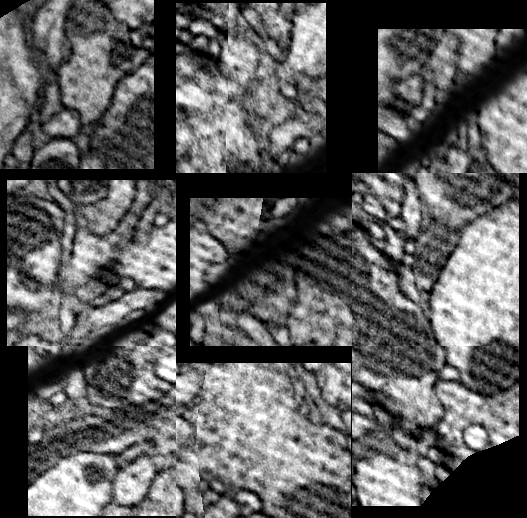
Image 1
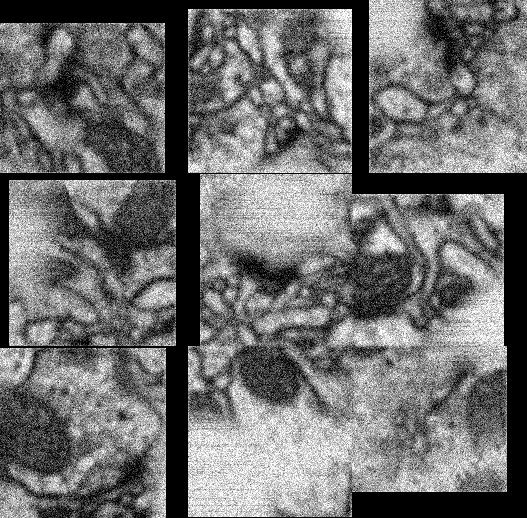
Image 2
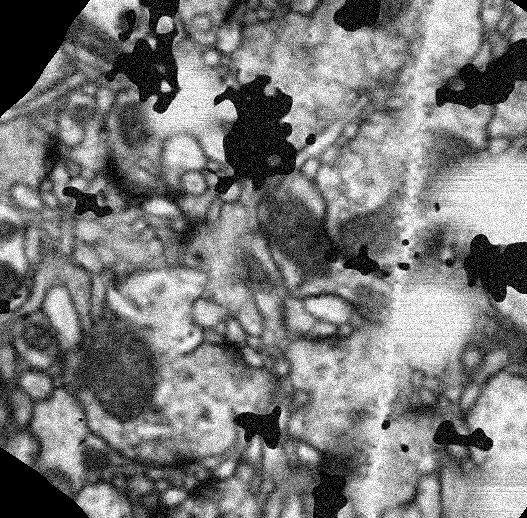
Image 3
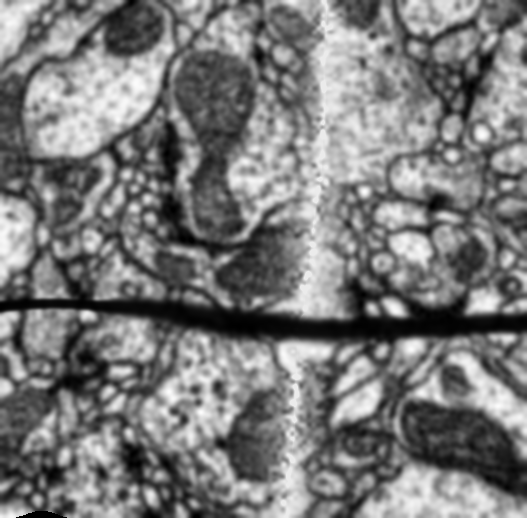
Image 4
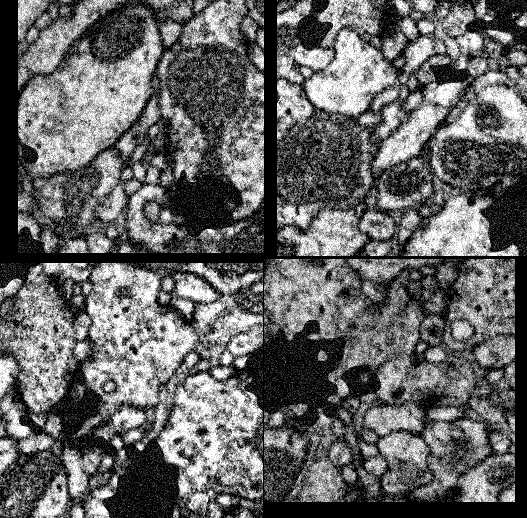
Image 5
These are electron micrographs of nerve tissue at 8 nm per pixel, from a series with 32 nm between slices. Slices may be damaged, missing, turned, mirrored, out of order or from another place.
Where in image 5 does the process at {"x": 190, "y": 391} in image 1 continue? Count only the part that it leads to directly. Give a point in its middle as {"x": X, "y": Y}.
{"x": 383, "y": 420}

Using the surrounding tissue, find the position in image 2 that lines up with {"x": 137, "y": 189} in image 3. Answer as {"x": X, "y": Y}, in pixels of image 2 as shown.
{"x": 282, "y": 263}

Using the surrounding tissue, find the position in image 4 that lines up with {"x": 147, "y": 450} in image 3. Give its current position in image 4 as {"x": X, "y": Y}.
{"x": 201, "y": 482}

